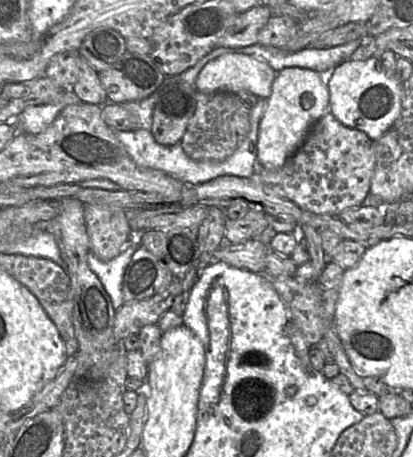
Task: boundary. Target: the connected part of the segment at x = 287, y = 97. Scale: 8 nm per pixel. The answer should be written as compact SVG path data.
M288 67L279 71L259 125L257 168L282 167L303 145L313 125L328 109L329 90L320 72L301 67Z

